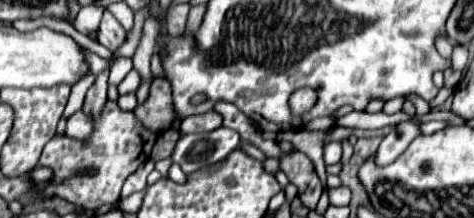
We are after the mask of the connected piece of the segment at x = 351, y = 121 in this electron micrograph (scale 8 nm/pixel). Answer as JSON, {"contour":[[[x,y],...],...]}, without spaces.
{"contour":[[[351,112],[343,118],[335,120],[335,126],[343,126],[343,128],[365,128],[365,130],[375,130],[375,128],[385,128],[385,126],[395,126],[401,122],[409,122],[413,120],[411,116],[407,116],[405,112],[399,112],[395,116],[387,116],[383,112],[379,114],[369,114],[369,112]]]}

